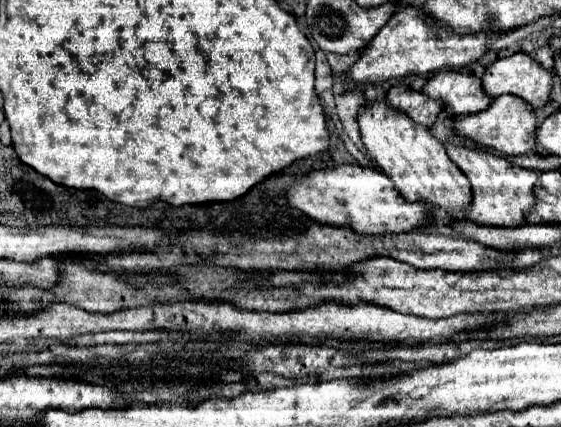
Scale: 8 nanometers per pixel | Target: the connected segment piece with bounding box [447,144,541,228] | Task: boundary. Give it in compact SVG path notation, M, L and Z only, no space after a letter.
M447 144L447 154L471 182L473 202L465 210L467 220L481 226L499 226L499 228L517 228L527 224L525 214L531 212L535 206L533 188L541 172L519 168L515 164L509 164L505 158L489 154L489 152L469 150L463 146L453 146L453 144Z

